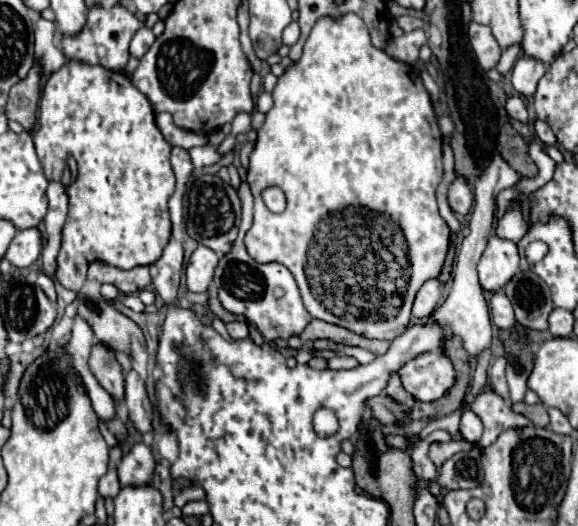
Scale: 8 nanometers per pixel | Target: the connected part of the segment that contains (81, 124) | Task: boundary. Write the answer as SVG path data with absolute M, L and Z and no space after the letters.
M67 61L63 69L47 79L39 105L39 131L33 131L33 143L48 181L61 181L69 153L79 167L77 181L67 187L69 217L63 227L63 243L57 255L55 277L65 289L79 293L87 281L87 267L93 261L119 269L133 269L139 265L153 265L163 255L173 227L167 209L175 191L175 175L169 163L171 145L155 125L155 113L149 99L131 85L129 77L101 65Z

